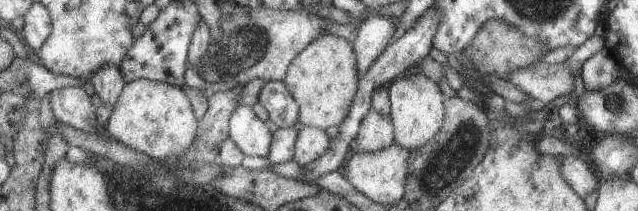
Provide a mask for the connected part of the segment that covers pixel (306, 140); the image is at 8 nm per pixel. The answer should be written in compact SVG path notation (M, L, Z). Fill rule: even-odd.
M303 126L296 136L293 160L300 166L321 157L330 144L324 130L315 126Z

